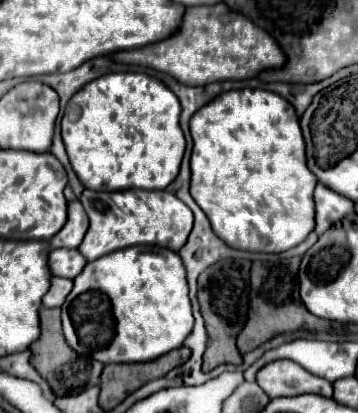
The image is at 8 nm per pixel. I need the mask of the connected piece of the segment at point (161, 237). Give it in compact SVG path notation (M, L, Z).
M85 189L79 201L85 207L91 223L83 243L79 245L79 251L87 257L87 261L95 261L107 253L133 245L159 245L179 251L187 243L193 227L193 213L189 211L189 207L167 191L129 189L107 193Z

